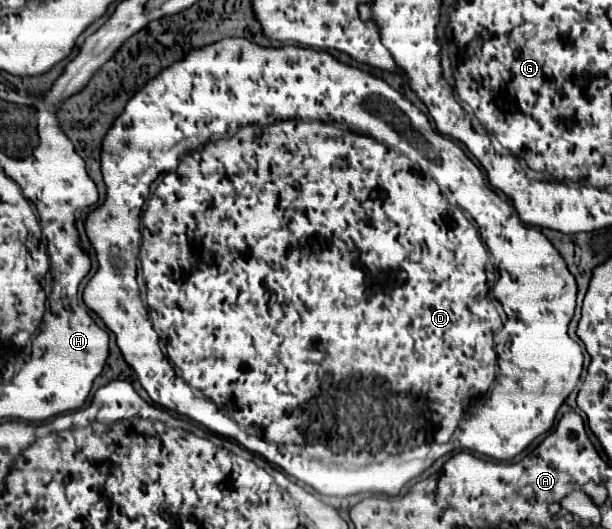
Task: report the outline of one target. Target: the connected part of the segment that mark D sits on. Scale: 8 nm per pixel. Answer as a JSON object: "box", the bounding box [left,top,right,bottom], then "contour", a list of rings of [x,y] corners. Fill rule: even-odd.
{"box":[84,37,584,497],"contour":[[[232,37],[232,39],[222,39],[222,41],[218,41],[218,43],[212,43],[212,45],[206,45],[206,47],[202,47],[202,49],[196,49],[196,51],[192,51],[192,53],[188,53],[188,55],[186,55],[186,59],[184,59],[184,61],[178,61],[178,63],[174,63],[174,65],[170,65],[170,67],[168,67],[168,69],[164,69],[164,71],[162,71],[162,73],[160,73],[160,75],[158,75],[158,77],[154,77],[154,79],[152,79],[152,81],[150,81],[150,83],[146,83],[146,87],[142,87],[142,89],[140,89],[140,91],[138,91],[138,93],[136,93],[136,95],[134,95],[134,97],[132,97],[132,99],[130,99],[130,101],[128,101],[128,105],[126,105],[126,109],[124,109],[124,113],[122,113],[122,115],[120,115],[120,117],[118,117],[118,119],[116,119],[116,121],[114,121],[114,125],[112,125],[112,129],[110,129],[110,131],[108,131],[108,135],[106,135],[106,139],[104,139],[104,145],[102,145],[102,175],[104,175],[104,183],[106,183],[106,189],[108,189],[108,195],[106,195],[106,203],[104,203],[104,205],[102,205],[102,207],[98,207],[98,209],[94,209],[94,211],[90,211],[90,215],[88,215],[88,219],[86,219],[86,235],[88,235],[88,239],[90,239],[90,243],[92,243],[92,247],[94,247],[94,251],[96,251],[96,257],[98,257],[98,263],[100,263],[100,267],[98,267],[98,271],[96,271],[96,275],[94,275],[94,277],[92,277],[92,279],[90,279],[90,283],[88,283],[88,285],[86,285],[86,289],[84,289],[84,303],[86,303],[86,307],[88,307],[88,309],[92,309],[92,311],[94,311],[94,313],[96,313],[96,315],[98,315],[98,317],[100,317],[100,319],[102,319],[102,321],[104,321],[104,325],[106,325],[106,327],[108,327],[108,329],[110,329],[110,331],[112,331],[112,333],[114,333],[114,335],[116,335],[116,343],[118,343],[118,347],[120,347],[120,351],[122,351],[122,355],[124,355],[124,359],[126,359],[126,363],[128,363],[128,365],[130,365],[130,367],[132,367],[132,369],[134,369],[134,371],[136,371],[136,375],[138,375],[138,379],[140,379],[140,383],[142,383],[142,387],[144,387],[144,389],[146,389],[146,391],[148,391],[148,395],[150,395],[150,399],[152,399],[152,401],[154,401],[154,403],[158,403],[158,405],[162,405],[162,407],[164,407],[164,409],[170,409],[170,411],[176,411],[176,413],[180,413],[180,415],[186,415],[186,417],[190,417],[190,419],[194,419],[194,421],[198,421],[198,423],[200,423],[200,425],[204,425],[204,427],[206,427],[206,429],[210,429],[210,431],[212,431],[212,433],[218,433],[218,435],[222,435],[222,437],[230,437],[230,439],[234,439],[234,441],[238,441],[238,443],[240,443],[240,445],[242,445],[242,447],[246,447],[246,449],[248,449],[248,451],[252,451],[252,453],[258,453],[258,455],[262,455],[262,457],[264,457],[264,459],[266,459],[266,461],[270,461],[270,463],[274,463],[274,465],[278,465],[278,467],[282,467],[282,469],[284,469],[284,471],[286,471],[286,473],[288,473],[288,475],[292,475],[292,477],[294,477],[294,479],[298,479],[298,481],[302,481],[302,483],[306,483],[306,485],[310,485],[310,487],[314,487],[314,489],[316,489],[316,491],[318,491],[318,493],[320,493],[320,495],[334,495],[334,497],[348,497],[348,495],[356,495],[356,493],[362,493],[362,491],[366,491],[366,493],[384,493],[384,494],[375,494],[375,495],[372,495],[372,496],[370,496],[370,497],[387,497],[387,496],[386,496],[386,495],[398,495],[398,493],[400,493],[400,489],[402,489],[402,487],[404,487],[404,485],[406,485],[406,483],[408,483],[408,481],[410,481],[410,479],[414,479],[414,477],[418,477],[418,475],[420,475],[420,473],[422,473],[422,471],[424,471],[424,469],[428,469],[428,467],[430,467],[430,465],[432,465],[432,463],[434,463],[434,461],[436,461],[436,459],[438,459],[438,457],[442,457],[442,455],[446,455],[446,453],[448,453],[448,451],[456,451],[456,449],[468,449],[468,451],[474,451],[474,453],[480,453],[480,455],[486,455],[486,457],[492,457],[492,459],[496,459],[496,461],[512,461],[512,459],[514,459],[514,457],[516,457],[516,455],[518,455],[518,453],[522,453],[522,451],[524,451],[524,449],[526,449],[526,447],[528,447],[528,445],[530,445],[530,443],[532,443],[532,441],[534,441],[534,439],[536,439],[536,437],[538,437],[538,435],[542,435],[542,433],[546,433],[546,431],[548,431],[548,429],[550,429],[550,427],[552,427],[552,425],[554,425],[554,419],[556,419],[556,413],[558,413],[558,409],[560,409],[560,405],[562,405],[562,403],[564,403],[564,399],[566,399],[566,397],[568,397],[568,395],[570,395],[570,391],[572,391],[572,389],[574,389],[574,387],[576,387],[576,385],[578,385],[578,381],[580,381],[580,375],[582,375],[582,363],[584,363],[584,355],[582,355],[582,349],[580,349],[580,345],[578,345],[578,343],[576,343],[576,341],[574,341],[574,339],[572,339],[572,337],[570,337],[570,335],[568,335],[568,325],[570,325],[570,321],[572,321],[572,317],[574,317],[574,309],[576,309],[576,279],[574,279],[574,275],[572,275],[572,273],[570,273],[570,271],[568,271],[568,267],[566,267],[566,263],[564,263],[564,259],[562,259],[562,255],[560,255],[560,253],[558,253],[558,251],[556,251],[556,249],[554,249],[554,245],[552,245],[552,243],[550,243],[550,241],[548,241],[548,239],[546,239],[546,237],[544,237],[544,235],[542,235],[542,233],[540,233],[540,231],[538,231],[538,227],[532,227],[532,225],[526,225],[526,223],[522,223],[522,221],[520,221],[520,219],[518,219],[518,215],[516,215],[516,211],[514,211],[514,207],[512,207],[512,203],[510,203],[510,201],[506,201],[506,199],[504,199],[504,197],[500,197],[500,195],[498,195],[498,193],[496,193],[496,191],[492,191],[492,189],[490,189],[490,187],[488,187],[488,185],[486,185],[486,181],[484,181],[484,177],[482,177],[482,173],[480,173],[480,169],[478,169],[478,167],[476,167],[476,165],[474,165],[474,163],[472,163],[472,161],[470,161],[470,157],[468,157],[468,155],[466,155],[466,153],[464,153],[464,151],[462,151],[462,149],[460,149],[460,147],[458,147],[458,145],[456,145],[456,141],[452,141],[452,139],[450,139],[450,137],[444,137],[444,135],[440,135],[440,133],[438,133],[438,131],[436,131],[436,129],[434,129],[434,125],[432,125],[432,123],[430,123],[430,121],[428,121],[428,117],[426,117],[426,115],[424,115],[424,113],[422,113],[422,111],[420,111],[420,109],[418,109],[418,107],[416,107],[416,105],[414,105],[414,103],[412,103],[412,101],[408,101],[408,99],[406,99],[406,97],[402,97],[402,95],[400,95],[400,93],[398,93],[398,91],[396,91],[396,89],[392,89],[392,87],[390,87],[390,85],[388,85],[388,83],[386,83],[386,81],[384,81],[384,79],[380,79],[380,77],[374,77],[374,75],[370,75],[370,73],[366,73],[366,71],[362,71],[362,69],[358,69],[358,67],[350,67],[350,65],[344,65],[344,63],[340,63],[340,61],[336,61],[336,59],[334,59],[334,57],[332,57],[332,55],[330,55],[330,53],[326,53],[326,51],[316,51],[316,49],[310,49],[310,47],[308,47],[308,49],[304,49],[304,47],[296,47],[296,45],[292,45],[292,47],[280,47],[280,49],[274,49],[274,47],[260,47],[260,45],[256,45],[256,43],[250,43],[250,41],[248,41],[248,39],[234,39],[234,37]],[[152,181],[154,181],[154,183],[158,183],[158,185],[156,185],[156,187],[154,187],[154,189],[152,189],[152,185],[150,185],[150,183],[152,183]],[[140,243],[142,243],[142,275],[144,275],[144,281],[146,281],[146,303],[144,303],[144,301],[142,301],[142,297],[140,297],[140,287],[138,287],[138,281],[136,281],[136,259],[138,259],[138,251],[140,251]],[[496,301],[498,301],[498,303],[500,303],[500,305],[502,305],[502,309],[504,309],[504,313],[506,313],[506,323],[500,323],[500,315],[498,315],[498,311],[496,311]],[[474,411],[478,411],[478,415],[476,415],[476,417],[474,417],[474,421],[468,421],[468,425],[460,425],[460,429],[458,429],[458,423],[462,423],[462,417],[466,417],[466,415],[474,415]]]}

